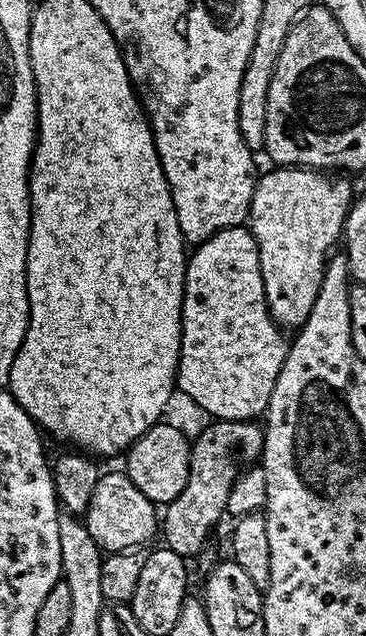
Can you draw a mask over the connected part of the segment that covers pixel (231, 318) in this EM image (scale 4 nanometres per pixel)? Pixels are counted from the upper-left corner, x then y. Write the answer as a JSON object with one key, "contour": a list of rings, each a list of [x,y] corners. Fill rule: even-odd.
{"contour":[[[246,226],[219,231],[190,252],[183,286],[183,324],[177,376],[180,392],[183,390],[201,410],[208,411],[212,420],[258,420],[267,410],[269,397],[273,397],[273,385],[277,385],[281,365],[285,365],[289,339],[283,335],[286,334],[275,324],[267,308],[259,250]]]}

